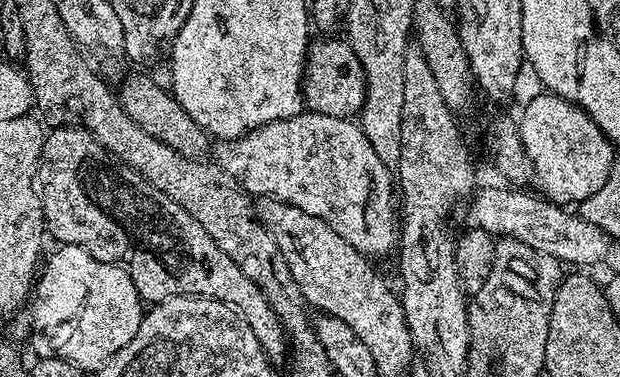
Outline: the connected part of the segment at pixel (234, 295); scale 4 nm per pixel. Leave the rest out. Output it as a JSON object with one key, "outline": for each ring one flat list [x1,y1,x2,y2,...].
{"outline":[[58,126,54,128,54,131,51,129,46,135,46,144,42,149,42,166,44,167,44,173,40,178,40,197,42,199,42,207,46,213,46,229,49,237,55,238,55,243,79,246,87,250,92,256,96,256,96,260,113,262,127,267,134,277,138,294,141,295,145,303,157,304,166,302,169,298,176,298,180,294,190,294,194,298,211,298,217,302,225,302,233,306,245,318,252,328,252,332,256,332,256,340,262,342,262,347,268,351,271,359,279,360,278,358,284,357,285,354,287,357,288,339,286,337,286,329,282,326,282,319,278,318,277,313,272,308,272,304,268,302,264,292,254,282,253,278,249,278,240,270,237,264,222,251,220,244,216,244,216,240,212,240,212,236,208,236,205,228,192,215,184,212,184,208,180,208,180,204,176,204,176,200,164,196,164,192,160,192,160,188,153,186,147,178,141,178,131,166,126,166,123,162,117,161,114,155,107,152,101,143,93,135,89,134,87,130,82,129,80,126]]}

